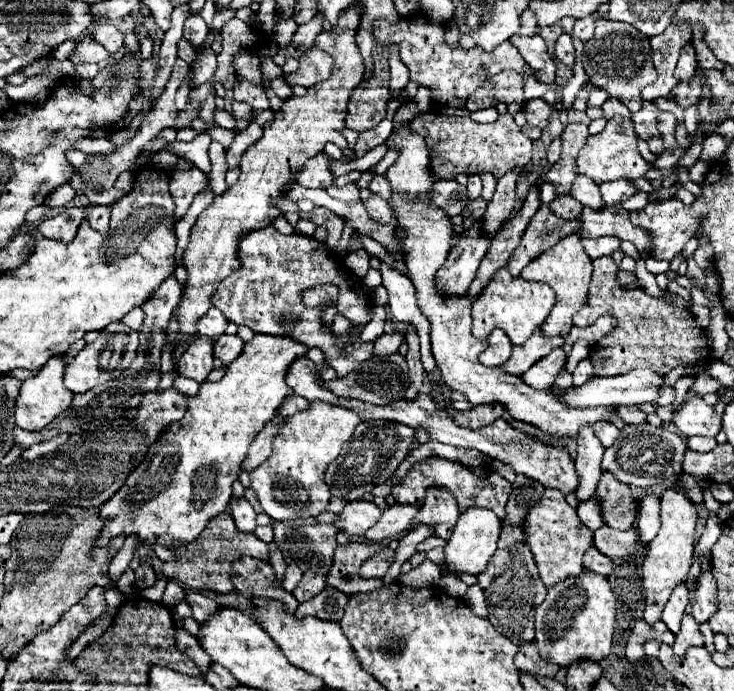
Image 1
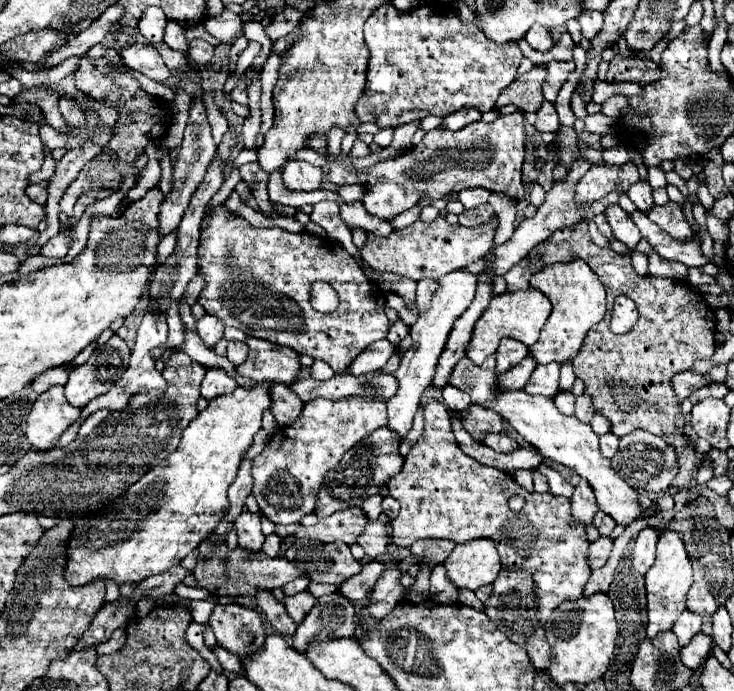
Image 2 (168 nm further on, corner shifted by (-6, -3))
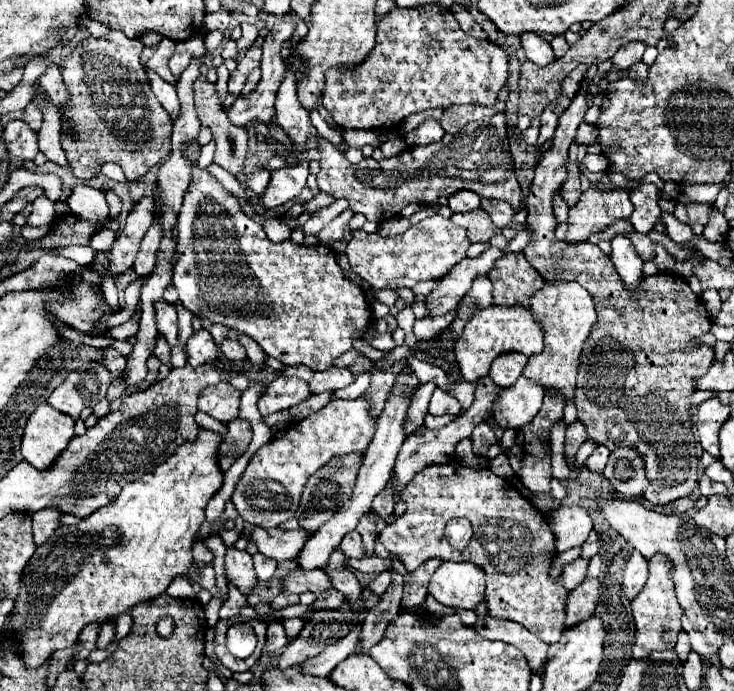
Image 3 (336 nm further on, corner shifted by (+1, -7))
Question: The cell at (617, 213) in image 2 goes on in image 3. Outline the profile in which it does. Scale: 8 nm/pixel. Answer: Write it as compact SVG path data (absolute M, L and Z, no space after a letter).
M616 236L612 240L612 256L610 258L612 258L616 272L620 274L626 290L634 292L644 278L644 274L642 274L644 260L632 248L632 242L626 236Z

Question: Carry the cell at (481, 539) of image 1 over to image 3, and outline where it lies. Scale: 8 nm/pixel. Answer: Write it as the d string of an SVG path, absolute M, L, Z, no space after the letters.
M442 562L434 572L428 594L444 606L476 610L484 600L484 572L468 562Z

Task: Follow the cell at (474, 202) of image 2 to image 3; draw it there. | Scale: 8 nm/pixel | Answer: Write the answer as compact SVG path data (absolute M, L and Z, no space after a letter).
M456 192L452 196L448 196L448 208L452 212L470 212L470 210L476 210L480 204L480 196L476 196L474 192Z

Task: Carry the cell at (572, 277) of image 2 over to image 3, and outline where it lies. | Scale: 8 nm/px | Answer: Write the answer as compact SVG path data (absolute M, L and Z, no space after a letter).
M546 284L544 290L532 296L532 314L540 322L544 332L544 350L538 356L530 356L524 368L524 376L528 380L538 382L544 392L556 392L564 396L564 400L574 400L574 388L578 372L578 358L582 352L582 344L588 338L594 322L596 310L588 292L576 284Z

